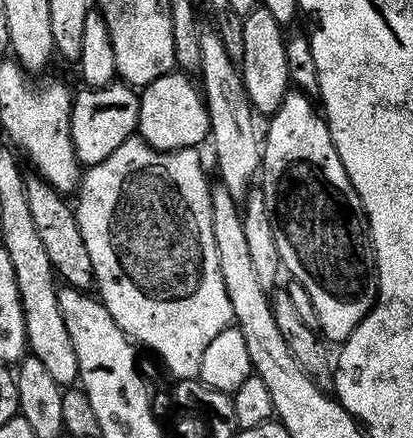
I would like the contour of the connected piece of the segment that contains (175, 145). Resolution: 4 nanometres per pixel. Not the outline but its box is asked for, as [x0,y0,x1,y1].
[137,70,209,152]

